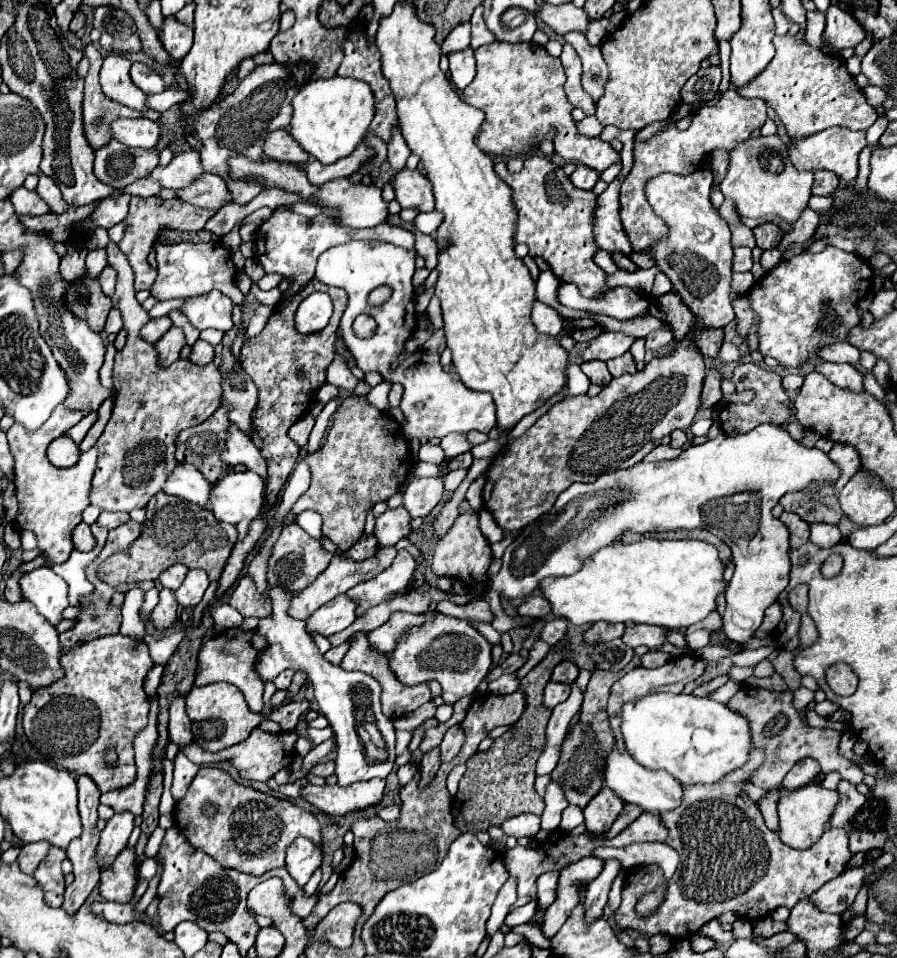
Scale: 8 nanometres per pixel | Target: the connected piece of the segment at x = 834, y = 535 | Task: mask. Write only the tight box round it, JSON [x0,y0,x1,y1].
[810,523,842,547]

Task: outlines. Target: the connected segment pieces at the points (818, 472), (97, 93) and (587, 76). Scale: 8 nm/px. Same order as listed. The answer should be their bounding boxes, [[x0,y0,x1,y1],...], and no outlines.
[[488,423,838,643],[82,43,142,151],[564,33,608,101]]

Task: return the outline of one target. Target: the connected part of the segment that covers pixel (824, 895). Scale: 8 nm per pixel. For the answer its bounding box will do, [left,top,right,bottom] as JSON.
[812,867,868,913]

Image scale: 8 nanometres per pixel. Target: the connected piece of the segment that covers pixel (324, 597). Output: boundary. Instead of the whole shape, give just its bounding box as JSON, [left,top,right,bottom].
[288,547,396,619]

